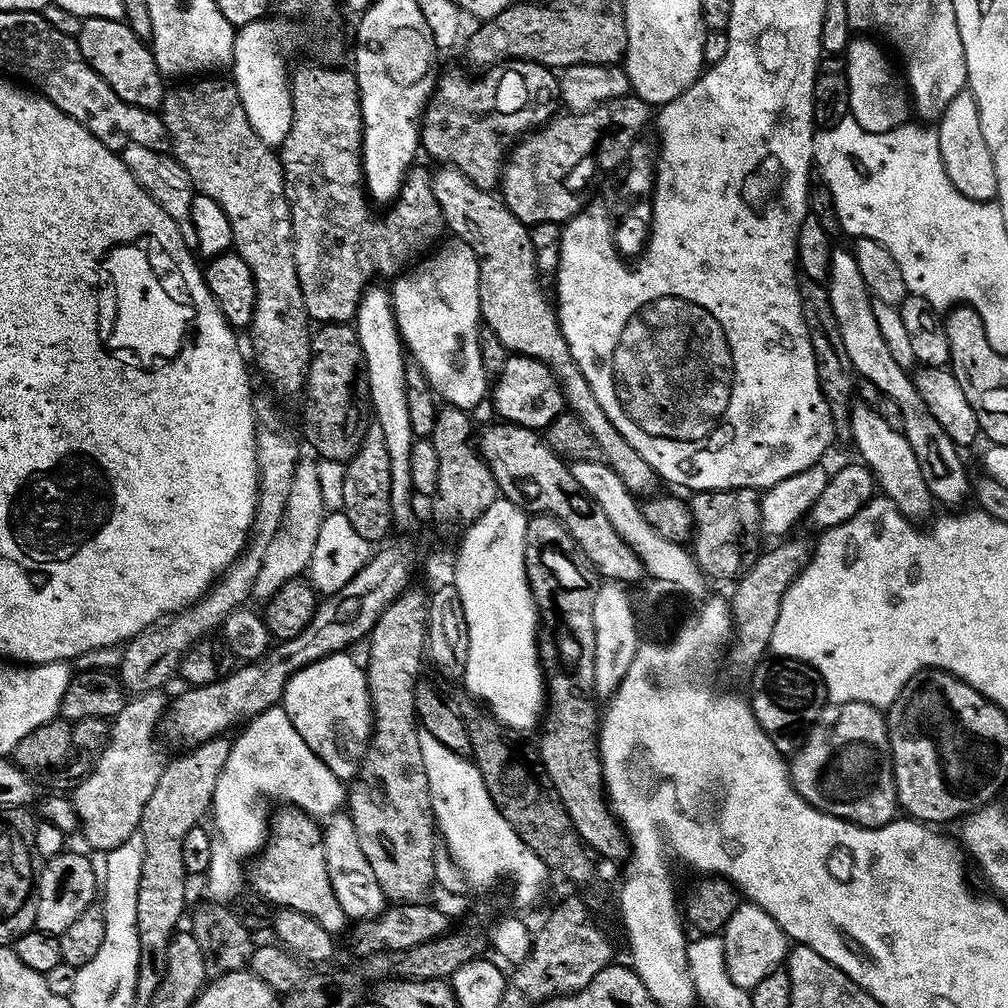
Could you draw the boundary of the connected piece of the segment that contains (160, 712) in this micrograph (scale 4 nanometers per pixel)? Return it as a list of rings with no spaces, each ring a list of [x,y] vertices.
[[[163,691],[145,692],[137,695],[135,698],[129,699],[127,703],[125,703],[123,710],[111,721],[108,743],[105,744],[103,750],[100,751],[100,757],[96,759],[95,766],[83,780],[75,785],[74,791],[76,791],[76,793],[71,793],[70,799],[74,806],[74,810],[76,811],[76,817],[80,820],[79,831],[81,833],[84,832],[85,842],[88,843],[90,847],[97,848],[97,850],[100,851],[100,854],[107,854],[112,848],[122,846],[122,842],[126,842],[126,838],[137,835],[140,819],[142,818],[142,810],[146,806],[146,802],[150,802],[150,794],[154,794],[154,786],[158,786],[158,778],[162,774],[162,770],[166,763],[166,756],[163,756],[163,754],[156,749],[156,732],[158,736],[158,729],[161,727],[162,721],[166,716],[166,700],[164,704],[164,695],[165,693]]]

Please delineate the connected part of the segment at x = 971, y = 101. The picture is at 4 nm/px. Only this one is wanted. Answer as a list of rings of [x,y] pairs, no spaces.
[[[971,91],[959,92],[946,106],[940,116],[938,127],[938,146],[942,154],[942,162],[946,166],[946,174],[950,182],[971,200],[996,200],[996,171],[994,158],[990,154],[990,146],[986,146],[986,138],[982,134],[982,122],[978,102],[973,98]]]

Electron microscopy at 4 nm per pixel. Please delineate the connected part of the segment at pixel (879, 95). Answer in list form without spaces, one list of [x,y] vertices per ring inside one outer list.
[[[872,38],[849,40],[846,63],[848,65],[848,81],[850,82],[848,111],[851,119],[858,122],[858,126],[862,126],[868,132],[888,132],[891,128],[899,128],[909,119],[909,93],[898,72],[898,77],[896,77],[896,72],[892,69],[887,54],[872,41]]]

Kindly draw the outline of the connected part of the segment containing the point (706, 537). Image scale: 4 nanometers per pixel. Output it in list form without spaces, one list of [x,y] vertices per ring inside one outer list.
[[[728,488],[724,492],[693,492],[690,507],[694,531],[690,551],[705,577],[735,582],[762,551],[761,493],[754,488]]]

